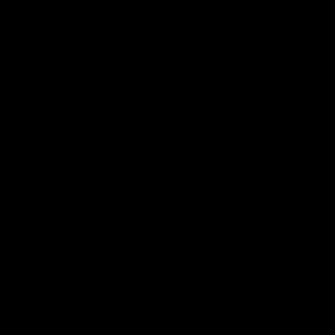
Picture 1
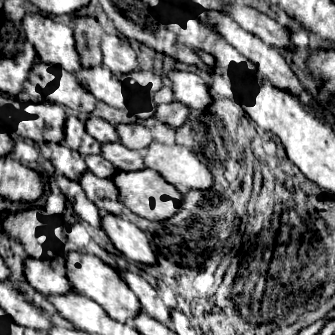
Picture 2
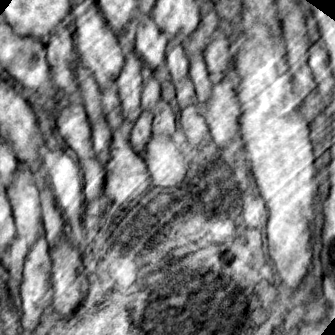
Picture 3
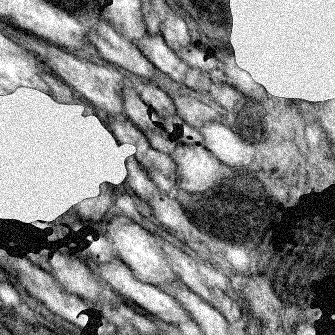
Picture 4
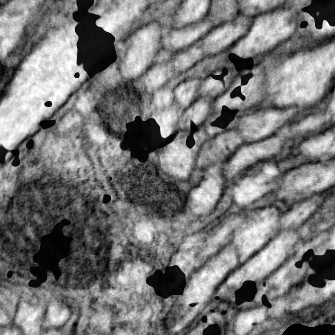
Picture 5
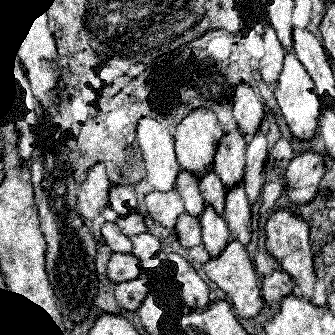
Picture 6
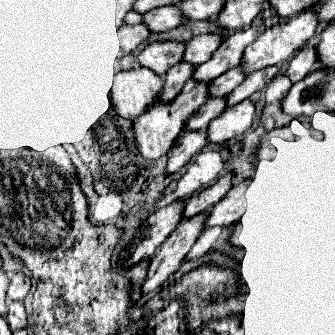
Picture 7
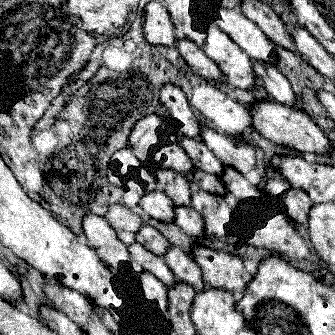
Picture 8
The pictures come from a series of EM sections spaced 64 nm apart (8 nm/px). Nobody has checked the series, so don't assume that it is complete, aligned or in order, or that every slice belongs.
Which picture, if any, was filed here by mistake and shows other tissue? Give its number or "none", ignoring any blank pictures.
none

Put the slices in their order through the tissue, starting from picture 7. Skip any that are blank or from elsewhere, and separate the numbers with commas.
7, 3, 8, 5, 2, 4, 6

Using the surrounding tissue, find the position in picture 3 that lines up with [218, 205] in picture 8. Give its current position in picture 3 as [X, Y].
[124, 102]

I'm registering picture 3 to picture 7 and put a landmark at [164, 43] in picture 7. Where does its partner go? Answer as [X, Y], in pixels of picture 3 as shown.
[169, 103]

